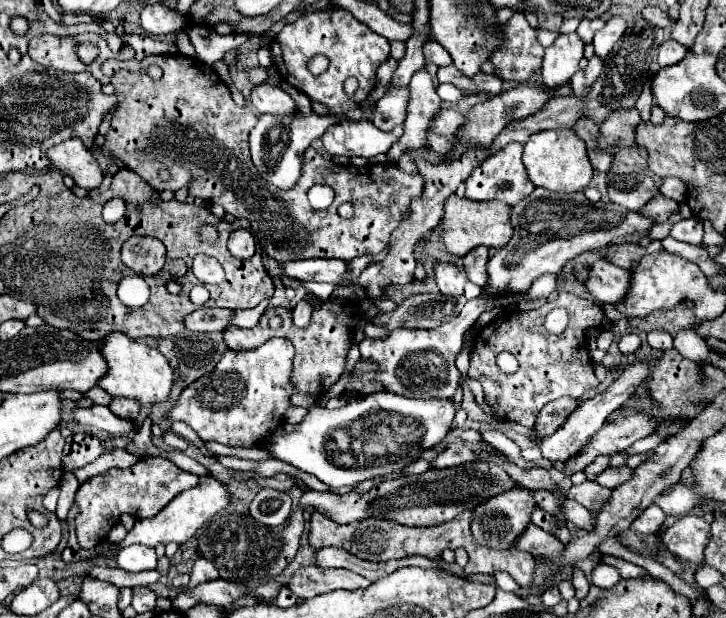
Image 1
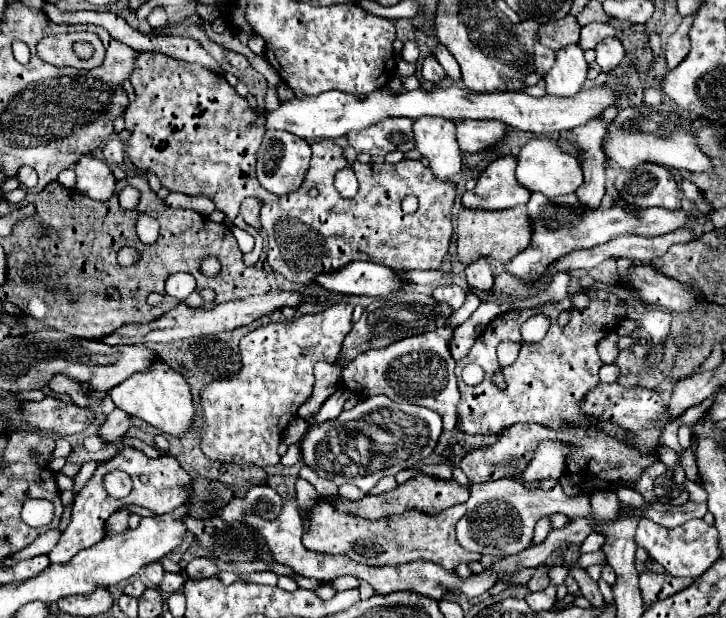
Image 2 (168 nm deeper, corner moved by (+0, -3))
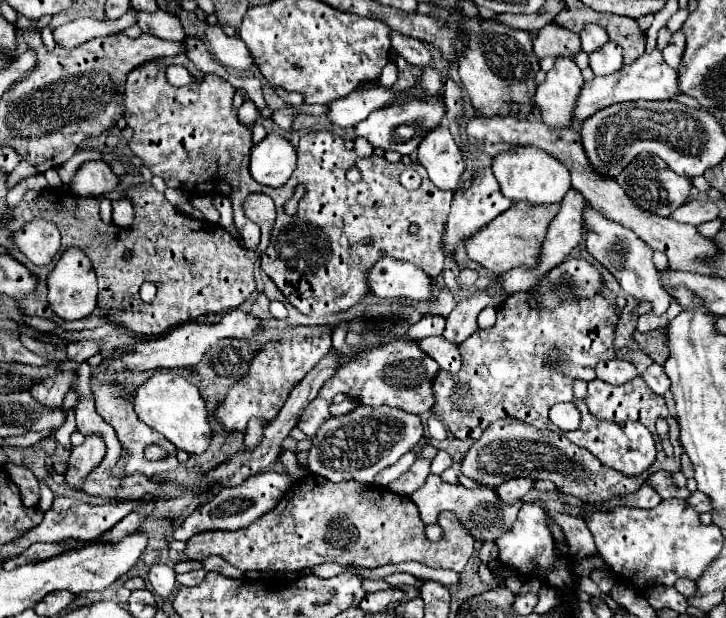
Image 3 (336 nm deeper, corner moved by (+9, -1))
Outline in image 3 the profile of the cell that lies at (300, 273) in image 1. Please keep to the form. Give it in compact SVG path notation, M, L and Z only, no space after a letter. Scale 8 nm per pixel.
M381 258L373 266L369 284L379 298L431 300L433 296L433 278L429 278L419 266L395 258Z

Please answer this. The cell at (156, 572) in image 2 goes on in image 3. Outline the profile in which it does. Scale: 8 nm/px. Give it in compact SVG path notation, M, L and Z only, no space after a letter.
M155 564L155 566L151 566L151 570L149 570L147 576L149 576L147 582L151 584L153 592L157 596L161 596L163 600L167 600L167 598L171 598L175 594L175 586L177 586L175 576L177 574L175 574L173 568L169 568L165 564Z

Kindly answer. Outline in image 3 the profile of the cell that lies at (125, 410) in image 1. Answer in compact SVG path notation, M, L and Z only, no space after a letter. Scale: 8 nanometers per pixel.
M97 434L87 436L81 446L71 450L71 456L69 456L69 462L67 462L67 470L63 474L65 476L65 484L71 490L81 492L87 474L103 460L103 456L105 456L103 440Z

